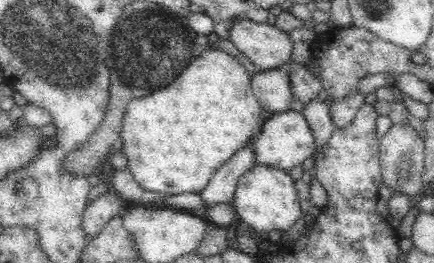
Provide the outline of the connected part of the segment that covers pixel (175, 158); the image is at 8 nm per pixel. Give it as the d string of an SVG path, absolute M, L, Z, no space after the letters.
M212 45L203 55L193 57L173 83L159 91L152 91L149 97L133 99L129 103L119 138L122 141L121 151L127 157L127 169L137 184L146 191L168 195L203 192L217 169L257 135L267 119L267 114L253 94L251 78L240 61Z

